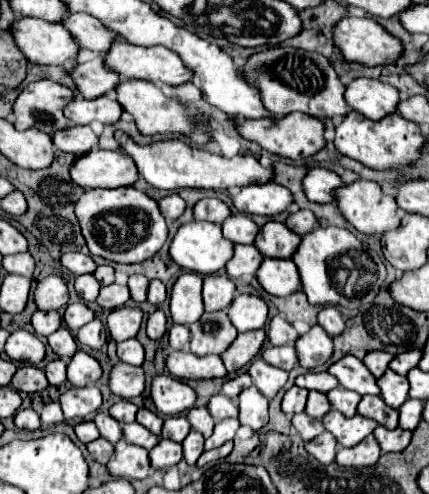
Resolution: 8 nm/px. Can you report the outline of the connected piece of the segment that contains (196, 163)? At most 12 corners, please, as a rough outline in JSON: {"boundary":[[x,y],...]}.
{"boundary":[[116,139],[156,189],[230,189],[268,183],[274,167],[226,159],[184,139]]}

